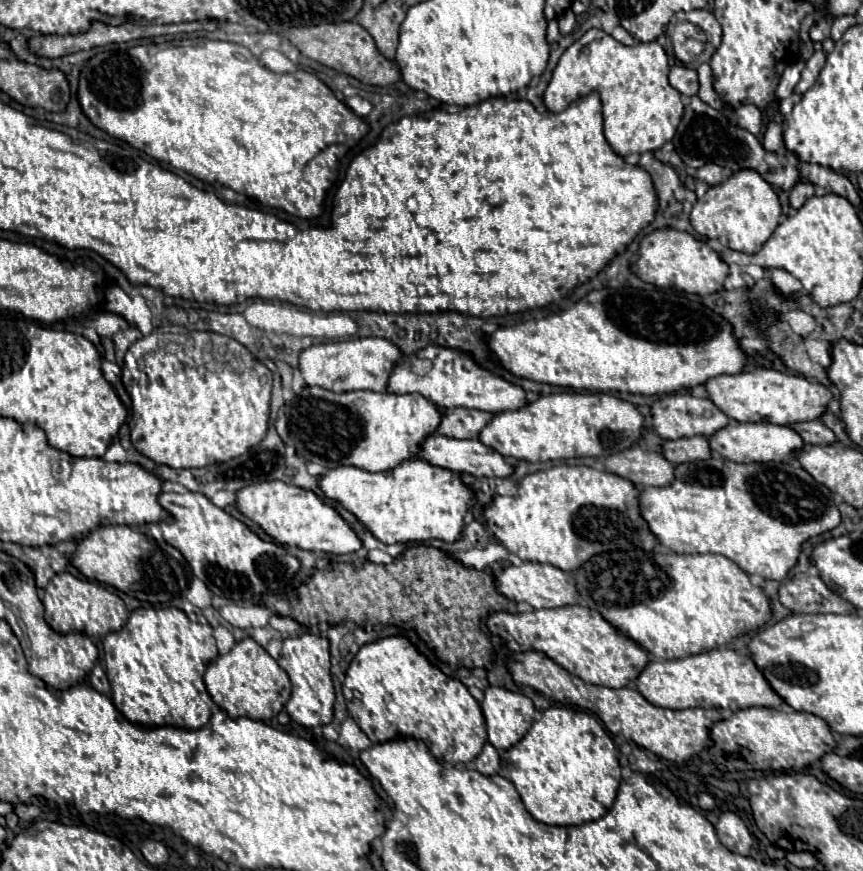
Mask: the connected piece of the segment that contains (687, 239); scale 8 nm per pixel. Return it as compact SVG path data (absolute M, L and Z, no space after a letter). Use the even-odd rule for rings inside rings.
M657 229L645 235L641 241L641 259L633 263L631 269L645 283L655 287L671 287L697 295L711 295L721 291L725 277L729 275L729 267L725 261L721 261L717 251L713 251L705 241L677 229Z

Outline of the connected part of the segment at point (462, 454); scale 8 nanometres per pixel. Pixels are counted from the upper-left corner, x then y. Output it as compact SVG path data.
M439 433L425 439L425 443L419 451L419 457L433 463L433 465L445 467L449 471L471 473L475 477L509 477L515 471L515 467L499 451L487 447L479 439L453 439L453 437L445 437Z

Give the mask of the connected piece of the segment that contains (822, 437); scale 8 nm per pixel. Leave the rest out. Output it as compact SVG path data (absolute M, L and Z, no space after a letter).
M807 421L807 423L797 423L791 425L807 445L827 445L827 443L837 443L835 433L823 425L821 421Z

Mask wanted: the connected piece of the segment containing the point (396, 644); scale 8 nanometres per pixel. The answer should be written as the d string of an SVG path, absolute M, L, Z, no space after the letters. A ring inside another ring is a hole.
M403 635L383 637L363 645L346 670L346 676L343 697L349 715L373 743L395 737L421 739L437 761L451 765L475 759L483 743L487 743L481 707L467 687L431 665L431 661Z

